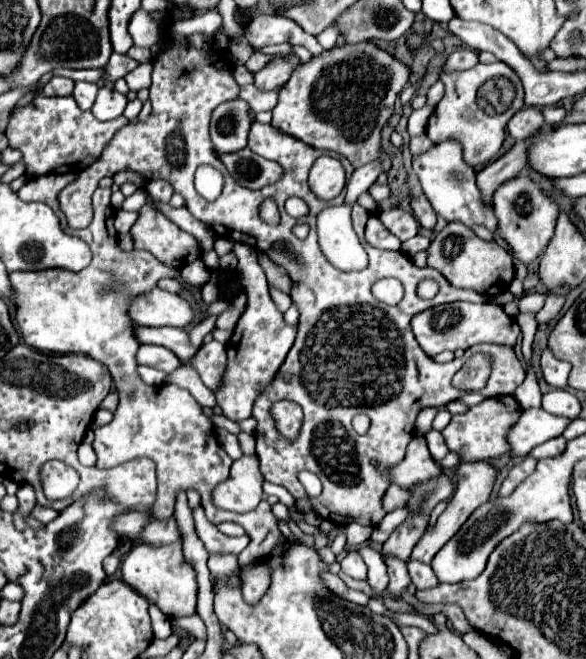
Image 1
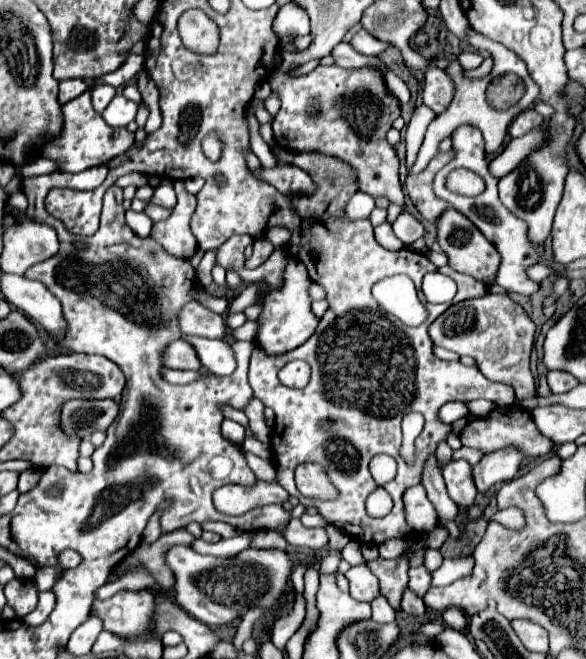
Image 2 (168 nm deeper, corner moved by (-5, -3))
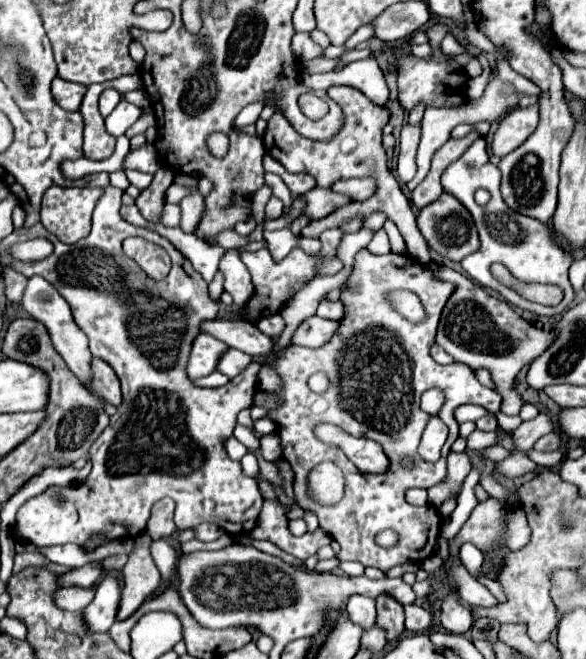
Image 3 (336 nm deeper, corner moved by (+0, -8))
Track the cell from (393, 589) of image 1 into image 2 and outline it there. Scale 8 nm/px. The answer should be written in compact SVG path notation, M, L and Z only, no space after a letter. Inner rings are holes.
M406 589L404 597L402 597L402 611L408 615L424 615L426 607L418 595L414 595L410 589Z

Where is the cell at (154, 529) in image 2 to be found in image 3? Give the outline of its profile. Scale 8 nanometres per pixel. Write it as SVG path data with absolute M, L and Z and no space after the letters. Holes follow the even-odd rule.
M163 498L163 500L159 500L159 502L153 504L151 518L149 518L147 530L145 530L151 540L169 538L175 532L173 510L175 510L175 502L171 498Z

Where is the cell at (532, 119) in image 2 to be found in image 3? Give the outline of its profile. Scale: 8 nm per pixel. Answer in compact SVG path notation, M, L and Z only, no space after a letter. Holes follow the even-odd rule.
M537 104L529 106L529 108L515 108L511 110L501 122L499 128L495 132L491 150L497 156L505 156L509 152L513 152L515 148L519 148L537 128L539 122L539 110Z

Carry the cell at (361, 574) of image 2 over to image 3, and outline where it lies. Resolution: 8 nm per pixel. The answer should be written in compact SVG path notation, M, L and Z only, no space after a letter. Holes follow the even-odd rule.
M353 594L347 602L347 612L353 622L361 624L363 630L375 622L375 600L363 594Z

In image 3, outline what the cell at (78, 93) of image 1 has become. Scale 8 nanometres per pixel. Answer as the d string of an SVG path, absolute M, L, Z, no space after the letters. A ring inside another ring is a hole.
M105 90L99 96L99 112L101 112L101 116L109 116L109 112L113 112L113 108L119 104L119 100L121 100L121 94L117 90Z

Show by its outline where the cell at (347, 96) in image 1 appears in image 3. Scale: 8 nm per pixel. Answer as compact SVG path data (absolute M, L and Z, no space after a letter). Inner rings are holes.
M331 86L327 90L327 94L343 110L341 130L327 142L309 140L309 138L303 138L301 134L295 132L295 128L289 124L289 120L285 118L283 112L275 112L267 124L265 134L263 134L263 144L265 144L267 154L273 156L275 160L279 160L289 172L303 172L303 174L313 176L317 186L321 186L321 188L331 188L337 180L345 180L345 178L373 178L377 184L377 190L367 200L352 202L335 210L327 218L309 222L301 230L301 236L319 238L319 234L323 230L337 228L351 216L369 216L371 212L381 210L399 228L399 232L407 244L407 254L413 256L421 264L429 264L431 262L429 246L415 224L415 214L411 210L411 202L403 196L395 176L387 168L387 154L381 144L381 134L383 134L385 124L389 122L389 110L385 106L373 104L369 98L363 96L363 92L359 92L357 88L351 88L351 86Z

